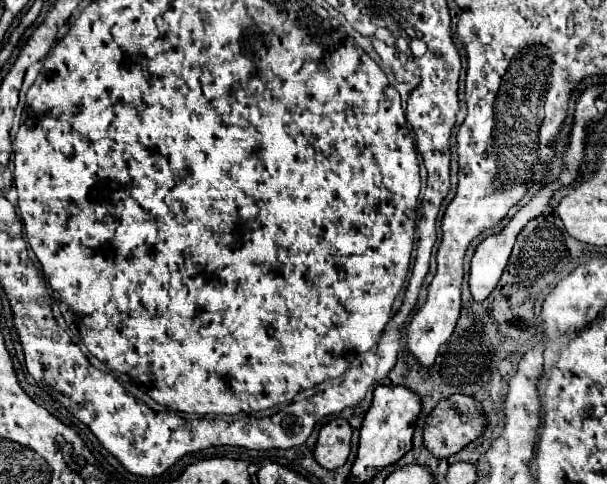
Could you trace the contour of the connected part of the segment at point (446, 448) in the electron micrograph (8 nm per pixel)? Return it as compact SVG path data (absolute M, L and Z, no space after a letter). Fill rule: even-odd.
M454 394L452 398L440 400L438 406L428 414L424 424L424 446L436 458L450 458L452 454L460 452L466 444L476 440L482 434L484 426L486 422L478 408L474 408L474 400L470 396Z

